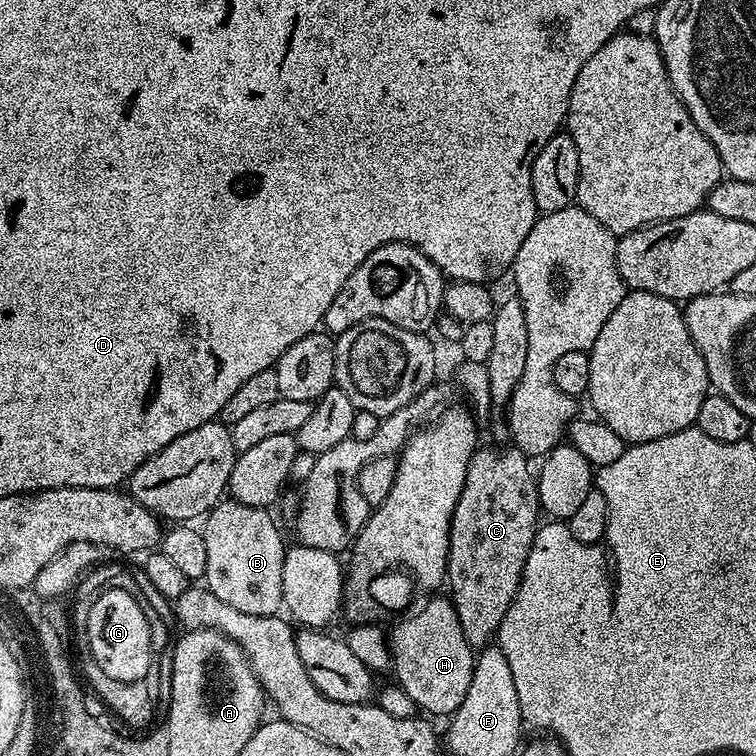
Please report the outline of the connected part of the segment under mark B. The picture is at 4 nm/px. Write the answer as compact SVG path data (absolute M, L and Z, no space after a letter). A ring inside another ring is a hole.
M231 498L221 499L215 508L207 513L202 524L206 542L206 574L203 583L222 602L242 610L242 614L277 615L284 608L282 594L282 566L286 542L280 537L280 528L272 521L273 513L266 508L246 506Z

